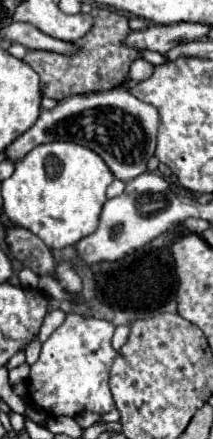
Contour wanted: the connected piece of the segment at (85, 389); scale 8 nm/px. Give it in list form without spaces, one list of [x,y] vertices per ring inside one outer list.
[[[68,313],[66,321],[42,343],[40,359],[30,369],[26,381],[30,403],[46,411],[50,417],[76,417],[86,411],[104,415],[112,411],[116,405],[108,379],[114,357],[118,355],[112,347],[114,329],[114,323],[106,319]]]

